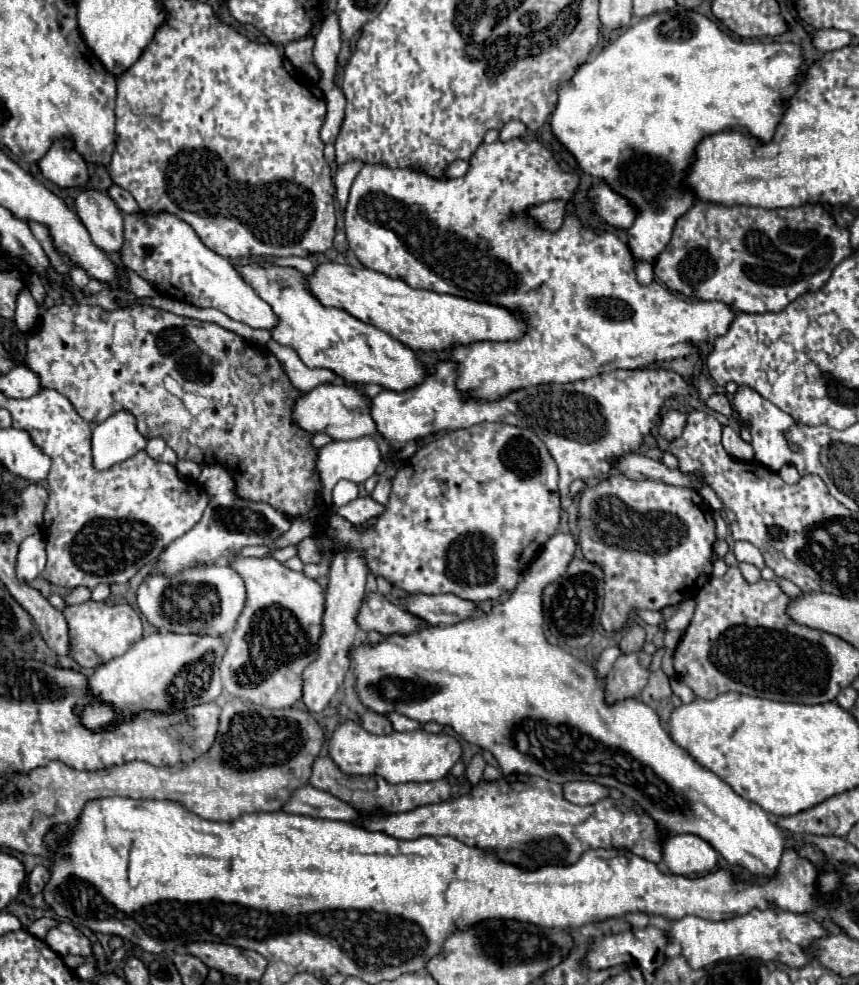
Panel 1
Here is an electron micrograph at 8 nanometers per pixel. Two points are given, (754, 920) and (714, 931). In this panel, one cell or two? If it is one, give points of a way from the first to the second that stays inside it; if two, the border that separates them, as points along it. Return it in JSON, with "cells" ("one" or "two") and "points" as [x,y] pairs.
{"cells":"one","points":[[715,933]]}

